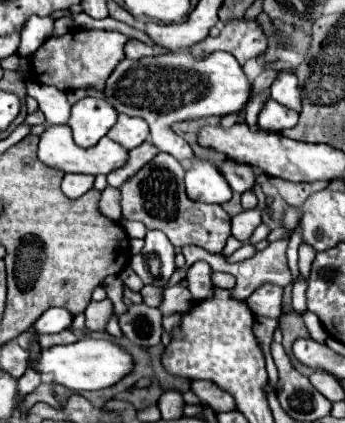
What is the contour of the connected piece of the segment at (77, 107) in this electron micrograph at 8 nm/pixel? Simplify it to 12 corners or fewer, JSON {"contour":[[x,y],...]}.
{"contour":[[85,97],[67,125],[79,147],[93,147],[115,125],[105,99]]}

